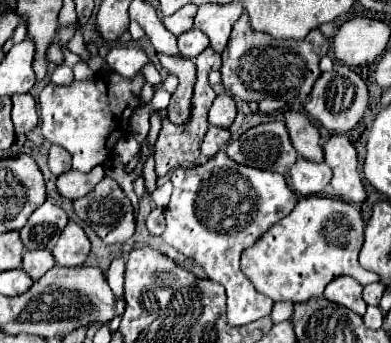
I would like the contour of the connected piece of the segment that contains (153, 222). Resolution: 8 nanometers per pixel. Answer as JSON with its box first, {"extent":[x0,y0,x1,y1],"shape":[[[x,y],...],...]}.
{"extent":[146,207,164,235],"shape":[[[158,207],[152,209],[152,213],[146,219],[146,225],[152,235],[162,235],[164,233],[164,211]]]}

